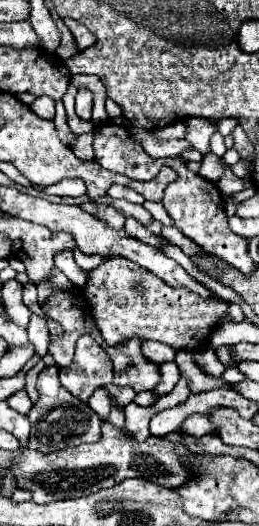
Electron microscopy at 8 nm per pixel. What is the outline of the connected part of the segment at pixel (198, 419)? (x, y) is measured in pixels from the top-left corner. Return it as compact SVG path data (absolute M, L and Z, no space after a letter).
M192 414L190 418L186 418L186 420L184 420L182 430L184 430L186 434L190 434L190 436L200 438L200 436L204 436L204 434L216 432L216 426L208 420L208 416L206 416L206 414Z

